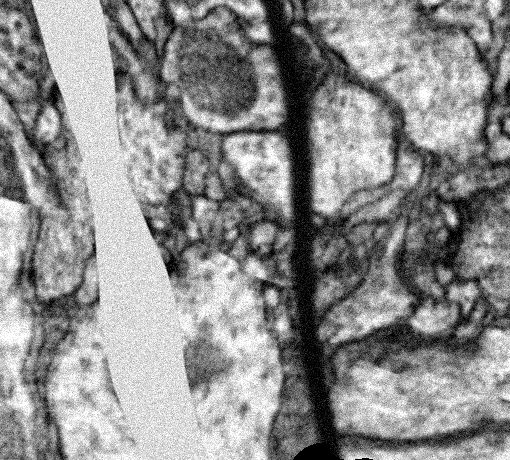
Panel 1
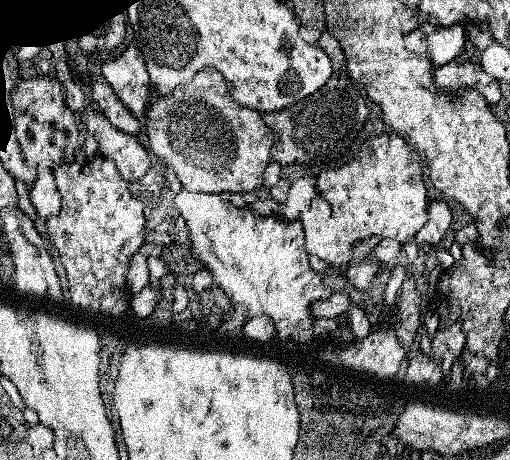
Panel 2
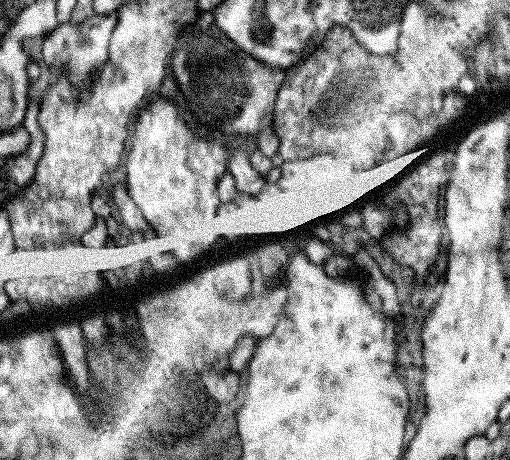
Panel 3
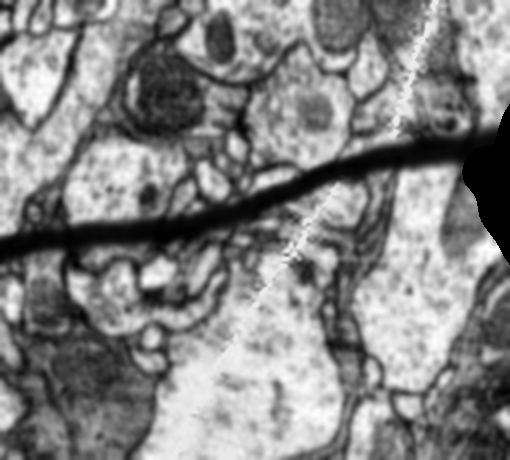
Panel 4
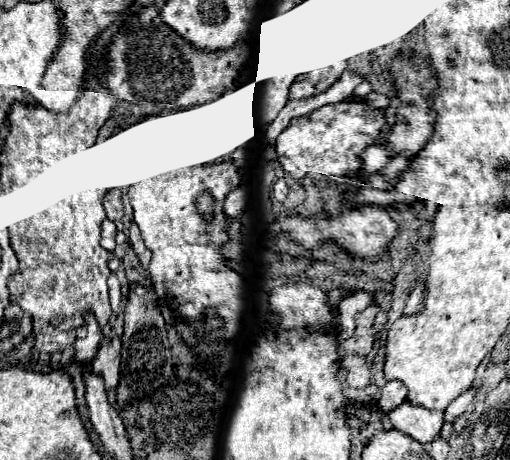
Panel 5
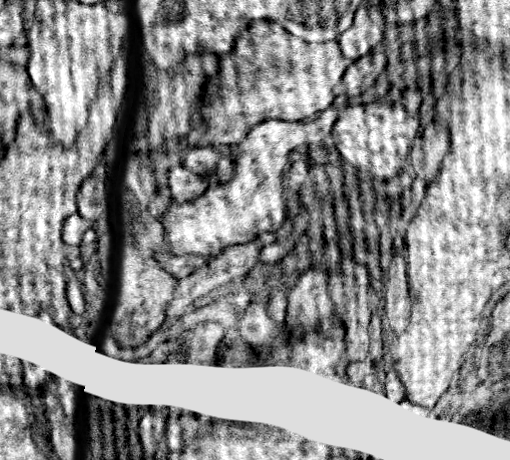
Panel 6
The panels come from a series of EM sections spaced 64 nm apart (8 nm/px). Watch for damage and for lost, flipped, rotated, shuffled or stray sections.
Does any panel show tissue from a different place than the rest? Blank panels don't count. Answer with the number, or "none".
none

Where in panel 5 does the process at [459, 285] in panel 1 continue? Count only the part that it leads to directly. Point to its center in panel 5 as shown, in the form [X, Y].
[88, 341]

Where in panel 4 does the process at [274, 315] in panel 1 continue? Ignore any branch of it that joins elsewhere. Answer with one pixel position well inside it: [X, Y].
[151, 340]

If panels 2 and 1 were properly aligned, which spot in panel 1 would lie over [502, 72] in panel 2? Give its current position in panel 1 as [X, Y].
[495, 17]

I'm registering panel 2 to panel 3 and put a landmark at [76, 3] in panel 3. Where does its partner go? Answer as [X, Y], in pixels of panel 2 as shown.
[465, 52]

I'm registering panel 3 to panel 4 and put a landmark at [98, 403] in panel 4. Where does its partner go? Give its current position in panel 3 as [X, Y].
[181, 459]

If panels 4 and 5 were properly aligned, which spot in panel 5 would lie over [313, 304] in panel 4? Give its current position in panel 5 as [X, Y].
[339, 352]

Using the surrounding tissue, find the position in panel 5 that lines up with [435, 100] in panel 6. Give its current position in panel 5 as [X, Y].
[405, 103]

